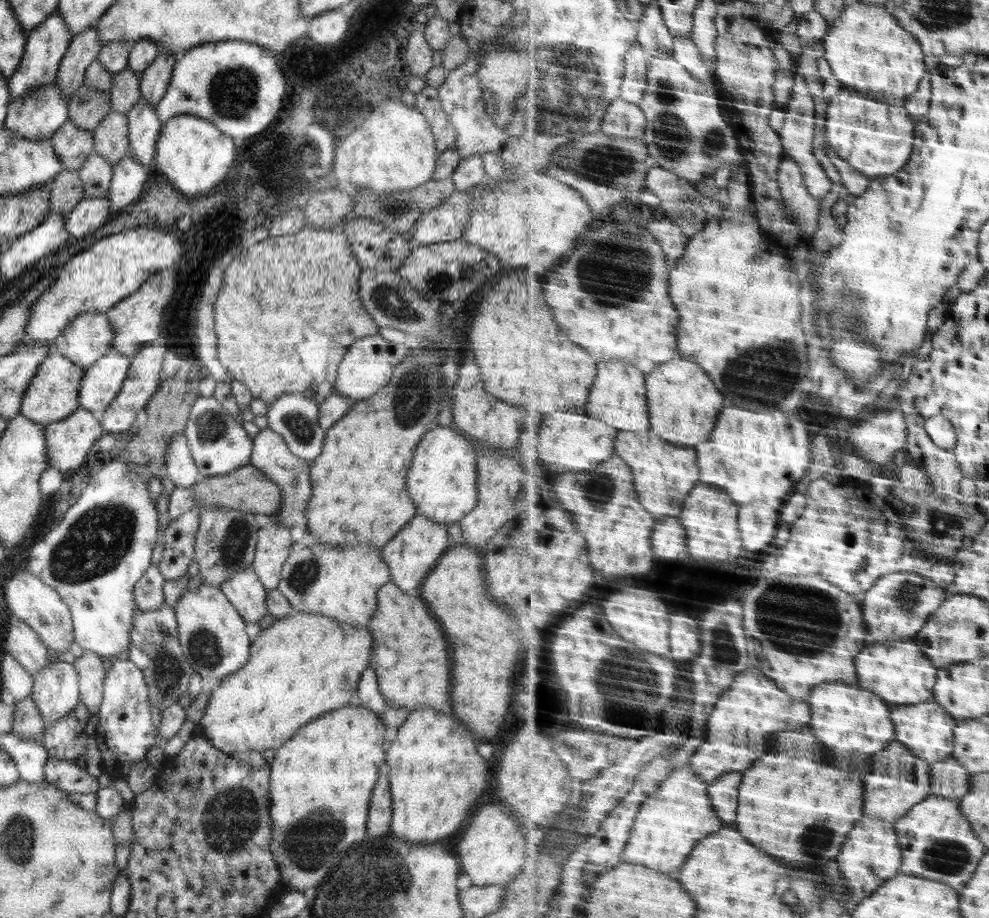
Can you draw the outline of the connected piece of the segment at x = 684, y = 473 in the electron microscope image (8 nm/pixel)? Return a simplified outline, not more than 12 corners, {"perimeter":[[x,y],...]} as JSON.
{"perimeter":[[621,431],[644,507],[678,516],[700,483],[698,447]]}

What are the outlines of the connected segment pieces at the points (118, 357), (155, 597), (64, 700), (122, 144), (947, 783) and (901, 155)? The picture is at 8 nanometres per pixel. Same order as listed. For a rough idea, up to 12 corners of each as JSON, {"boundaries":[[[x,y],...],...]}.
{"boundaries":[[[111,347],[85,370],[80,407],[101,421],[131,360]],[[150,565],[134,584],[139,610],[150,612],[164,604],[165,578]],[[53,659],[33,675],[45,730],[81,703],[73,665]],[[127,113],[93,130],[94,151],[112,165],[130,153]],[[952,756],[933,764],[932,794],[965,797],[973,773]],[[842,86],[828,140],[870,180],[915,151],[911,112]]]}

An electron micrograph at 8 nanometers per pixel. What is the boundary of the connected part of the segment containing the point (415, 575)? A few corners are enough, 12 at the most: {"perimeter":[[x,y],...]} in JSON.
{"perimeter":[[416,514],[381,548],[390,580],[418,591],[453,544]]}

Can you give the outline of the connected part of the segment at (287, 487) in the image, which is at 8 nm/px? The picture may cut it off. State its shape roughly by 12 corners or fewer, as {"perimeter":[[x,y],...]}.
{"perimeter":[[268,427],[249,464],[282,492],[274,516],[308,535],[309,464]]}

